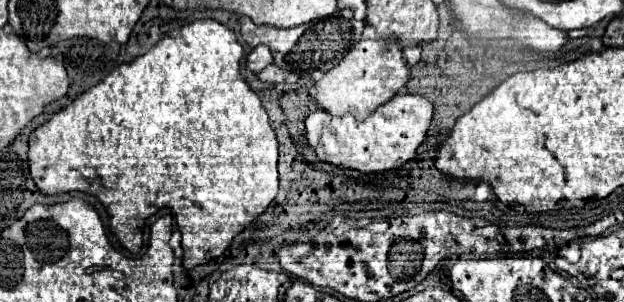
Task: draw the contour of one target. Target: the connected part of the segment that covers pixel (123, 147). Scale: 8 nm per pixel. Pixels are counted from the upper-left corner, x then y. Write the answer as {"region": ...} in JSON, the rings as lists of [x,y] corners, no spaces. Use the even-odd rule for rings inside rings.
{"region":[[[196,20],[188,26],[176,28],[168,36],[164,36],[148,54],[136,58],[132,64],[122,64],[114,72],[110,72],[100,84],[94,88],[86,90],[80,98],[76,98],[68,108],[62,112],[54,114],[44,126],[34,130],[30,134],[30,150],[28,150],[28,164],[30,164],[30,176],[36,184],[36,188],[46,194],[68,194],[68,192],[84,192],[84,194],[94,194],[102,206],[106,208],[110,216],[110,230],[116,234],[118,242],[130,250],[132,254],[137,254],[143,246],[142,232],[145,221],[156,214],[162,208],[170,208],[176,222],[178,230],[182,234],[182,266],[186,270],[206,264],[218,256],[222,256],[236,234],[240,234],[244,228],[248,228],[276,198],[278,194],[278,142],[276,134],[268,122],[268,114],[262,108],[260,98],[250,90],[246,80],[240,76],[240,60],[244,56],[244,48],[238,44],[236,36],[232,30],[228,30],[224,24],[214,22],[214,20]]]}

